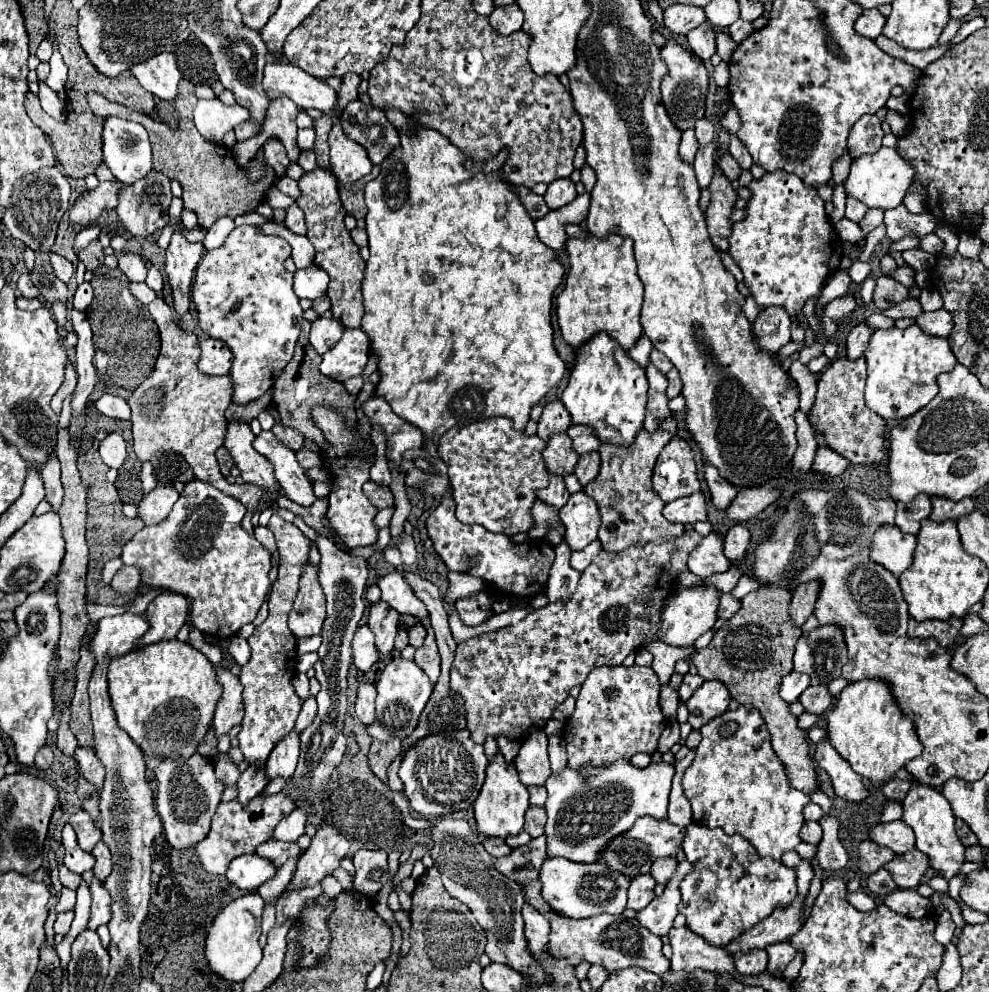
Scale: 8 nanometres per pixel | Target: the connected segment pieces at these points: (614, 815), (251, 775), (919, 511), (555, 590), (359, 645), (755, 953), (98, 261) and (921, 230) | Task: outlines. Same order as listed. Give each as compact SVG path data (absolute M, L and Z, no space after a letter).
M629 760L611 762L611 766L601 766L599 770L595 770L595 766L583 766L583 770L571 770L569 766L565 766L565 770L561 772L551 772L545 782L545 788L549 792L545 802L547 858L567 858L571 862L591 864L599 860L599 854L603 854L603 846L607 846L611 838L631 830L637 818L653 816L657 820L665 820L673 774L675 768L667 762L651 762L647 768L635 768Z
M255 766L247 768L237 780L237 786L239 786L237 798L239 798L239 802L247 804L255 796L259 796L265 790L267 782L269 782L269 778L267 778L267 774L263 774L263 770L255 770Z
M919 494L919 498L915 498L909 504L897 502L897 516L895 516L895 524L909 534L917 534L919 532L919 522L923 518L929 518L931 514L931 500L927 498L927 494Z
M563 540L559 546L555 546L555 562L551 566L551 574L549 574L549 580L547 580L547 598L549 602L555 602L555 600L567 600L573 592L575 592L575 586L577 586L577 580L579 580L579 572L573 570L569 566L569 556L571 556L571 550L567 546L567 542Z
M369 626L357 628L353 642L353 666L361 672L367 672L377 662L377 648L375 648L375 636L369 630Z
M749 950L747 954L735 954L735 968L745 976L757 976L767 970L767 952L765 950Z
M93 240L87 248L83 248L81 252L77 252L77 256L79 256L79 260L85 264L85 268L87 270L95 270L97 266L101 266L103 264L103 248L101 248L101 244L99 244L99 240Z
M899 204L897 208L885 210L885 224L887 224L887 238L891 238L893 242L907 234L927 236L937 226L935 216L931 216L929 212L911 214L903 204Z

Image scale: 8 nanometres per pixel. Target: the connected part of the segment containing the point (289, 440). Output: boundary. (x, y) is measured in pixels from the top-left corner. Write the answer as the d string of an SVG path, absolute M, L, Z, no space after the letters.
M275 424L273 428L271 428L271 432L275 434L275 438L283 444L283 446L287 446L289 450L301 450L303 448L303 436L297 432L297 430L293 430L293 428L287 428L287 426L283 426L283 424Z

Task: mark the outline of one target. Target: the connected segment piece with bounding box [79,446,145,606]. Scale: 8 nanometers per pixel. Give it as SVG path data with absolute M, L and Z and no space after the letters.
M91 446L85 454L81 454L81 456L79 456L79 472L81 472L83 486L85 486L85 490L87 490L87 546L89 546L87 598L89 598L91 602L95 602L95 604L115 604L115 606L121 606L121 604L125 604L125 602L129 602L129 600L137 598L137 596L139 596L139 592L135 590L135 592L129 592L129 594L123 595L116 593L109 584L105 584L105 582L101 580L101 570L103 570L105 562L109 562L111 558L121 556L123 544L127 544L127 542L129 542L129 540L131 540L131 538L133 538L133 536L135 536L135 534L137 534L137 532L139 532L145 524L143 524L143 520L141 520L141 518L127 518L127 516L123 516L123 512L121 512L121 500L119 500L119 496L117 496L117 488L115 488L111 482L107 482L107 478L105 478L107 470L109 470L109 466L101 460L97 446Z

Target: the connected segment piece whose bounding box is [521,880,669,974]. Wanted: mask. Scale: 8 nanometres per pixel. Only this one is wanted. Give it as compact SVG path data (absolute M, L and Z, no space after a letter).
M525 880L521 882L525 902L531 904L535 910L539 910L549 922L551 922L551 932L549 932L549 950L555 954L555 958L565 958L569 966L579 966L583 960L589 964L601 964L609 972L623 970L627 966L641 966L653 974L663 974L669 968L669 960L661 952L661 938L645 930L637 920L623 918L623 914L599 914L591 916L585 920L573 920L567 916L557 914L543 902L541 896L541 884L537 880Z

